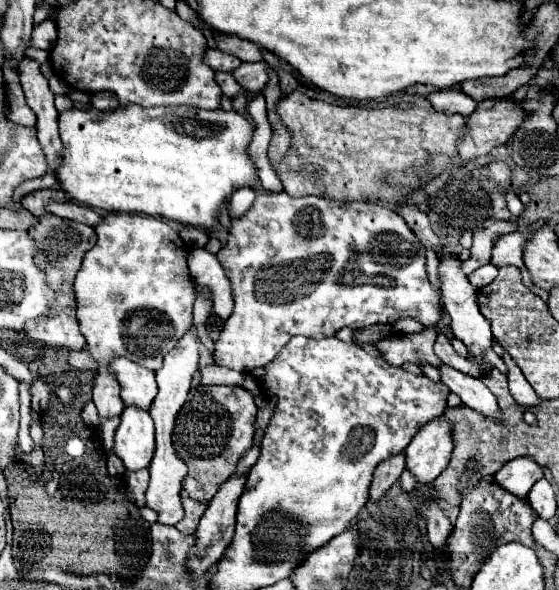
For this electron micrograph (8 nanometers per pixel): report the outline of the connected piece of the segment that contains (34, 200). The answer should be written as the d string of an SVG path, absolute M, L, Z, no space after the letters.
M44 189L44 191L34 191L30 195L26 195L22 199L22 205L36 217L44 217L46 211L46 203L48 201L60 201L60 203L68 203L68 195L64 191L54 191L54 189Z

